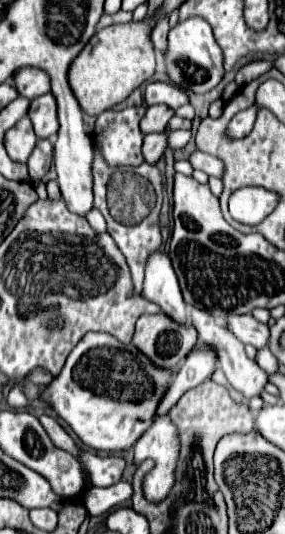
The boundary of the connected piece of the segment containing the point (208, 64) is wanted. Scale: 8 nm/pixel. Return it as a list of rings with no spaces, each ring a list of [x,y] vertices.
[[[184,19],[178,21],[168,33],[168,49],[164,53],[166,73],[174,85],[192,93],[208,93],[224,77],[222,51],[214,41],[212,27],[204,19]]]

